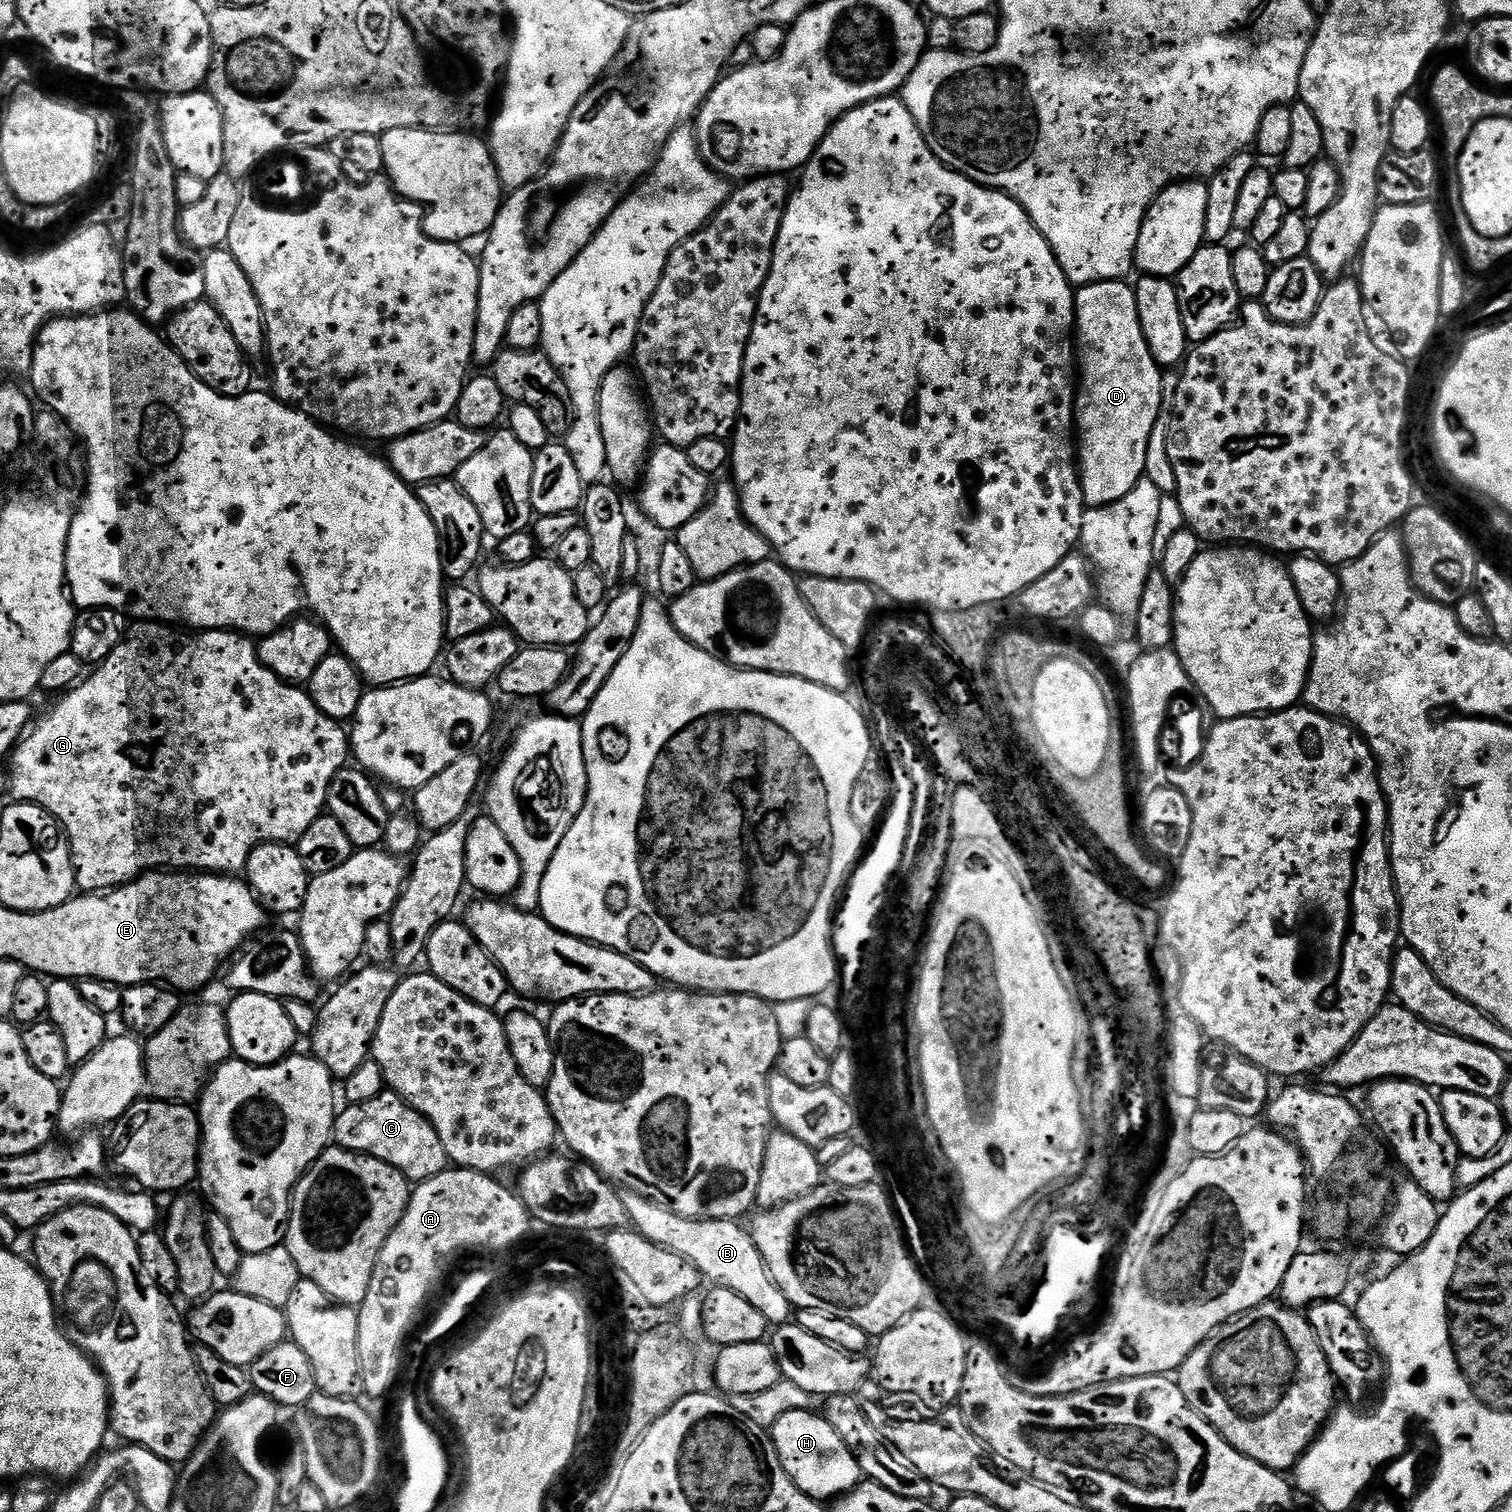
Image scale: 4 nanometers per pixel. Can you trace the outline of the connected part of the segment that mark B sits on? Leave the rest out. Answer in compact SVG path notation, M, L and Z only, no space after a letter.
M640 1194L629 1196L632 1197L627 1197L626 1200L628 1218L635 1231L642 1233L647 1240L685 1256L700 1271L705 1281L713 1280L711 1282L713 1285L723 1286L742 1294L742 1298L746 1298L756 1310L762 1310L769 1325L779 1326L793 1319L792 1303L786 1298L786 1294L782 1294L782 1290L768 1273L766 1262L756 1249L751 1235L745 1229L743 1232L737 1221L709 1218L695 1220L689 1216L679 1216L675 1208L665 1206L655 1199L645 1198Z

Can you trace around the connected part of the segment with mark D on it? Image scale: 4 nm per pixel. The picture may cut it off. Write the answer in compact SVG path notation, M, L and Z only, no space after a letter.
M1100 280L1096 284L1083 285L1075 293L1076 297L1076 319L1074 321L1075 339L1080 339L1080 364L1084 367L1084 385L1080 388L1080 397L1076 400L1076 412L1074 411L1074 428L1078 436L1078 472L1082 477L1082 500L1084 496L1085 505L1103 506L1105 504L1113 504L1115 500L1122 499L1134 485L1136 481L1141 479L1144 472L1144 454L1148 451L1148 440L1152 436L1154 426L1161 419L1160 403L1165 403L1166 392L1164 396L1164 388L1160 385L1161 369L1153 358L1151 350L1148 349L1148 343L1144 341L1144 334L1140 331L1135 323L1128 324L1128 320L1124 317L1124 308L1128 310L1135 309L1136 293L1131 287L1127 288L1124 280Z

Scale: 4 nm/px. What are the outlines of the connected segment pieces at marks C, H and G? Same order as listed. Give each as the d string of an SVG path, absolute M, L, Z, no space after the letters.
M385 1090L360 1104L348 1104L336 1114L334 1140L347 1152L361 1152L397 1168L410 1182L429 1180L442 1174L450 1161L438 1138L438 1130L396 1092Z
M807 1410L782 1414L770 1431L786 1474L790 1474L790 1478L806 1495L828 1502L861 1483L862 1473L856 1455L848 1449L838 1430L834 1430L823 1415L815 1416L813 1412Z
M140 622L132 633L125 635L120 644L108 655L102 663L95 665L92 677L81 679L75 688L63 693L60 700L44 717L37 719L31 725L30 731L16 745L11 753L12 760L12 792L17 801L40 804L51 816L56 819L63 833L68 838L68 844L72 847L72 864L76 868L76 887L81 893L103 892L127 884L128 881L136 879L149 870L199 870L204 874L240 874L247 869L248 855L255 850L259 844L269 842L295 842L306 830L310 830L310 822L314 822L325 811L328 803L328 791L330 782L338 770L346 767L350 760L350 736L345 725L339 720L327 716L311 698L311 695L303 687L287 680L279 680L268 667L260 661L258 648L249 637L231 630L200 630L193 634L188 630L181 630L176 626L169 626L164 622Z

